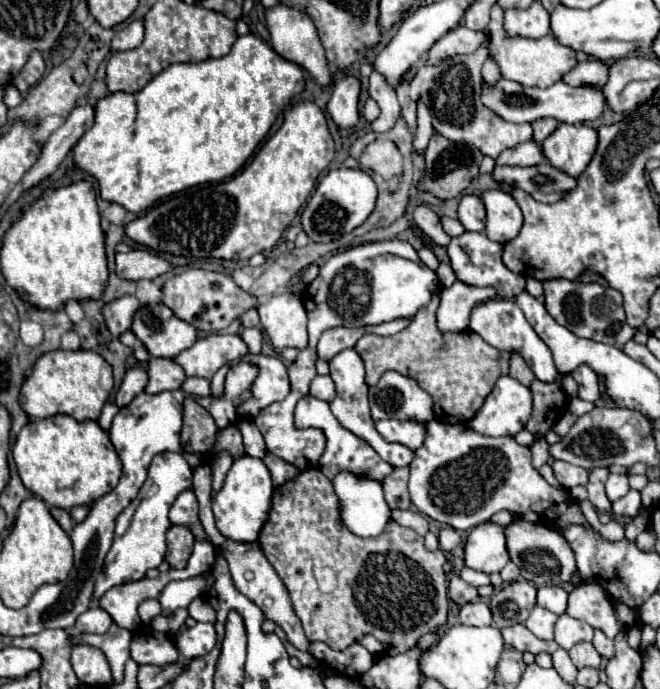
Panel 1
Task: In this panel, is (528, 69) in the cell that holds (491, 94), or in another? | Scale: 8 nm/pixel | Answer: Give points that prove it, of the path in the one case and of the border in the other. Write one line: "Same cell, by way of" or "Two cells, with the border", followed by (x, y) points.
Two cells, with the border (501, 76), (510, 81), (517, 81), (526, 87), (539, 88), (551, 87), (554, 83), (562, 80)

